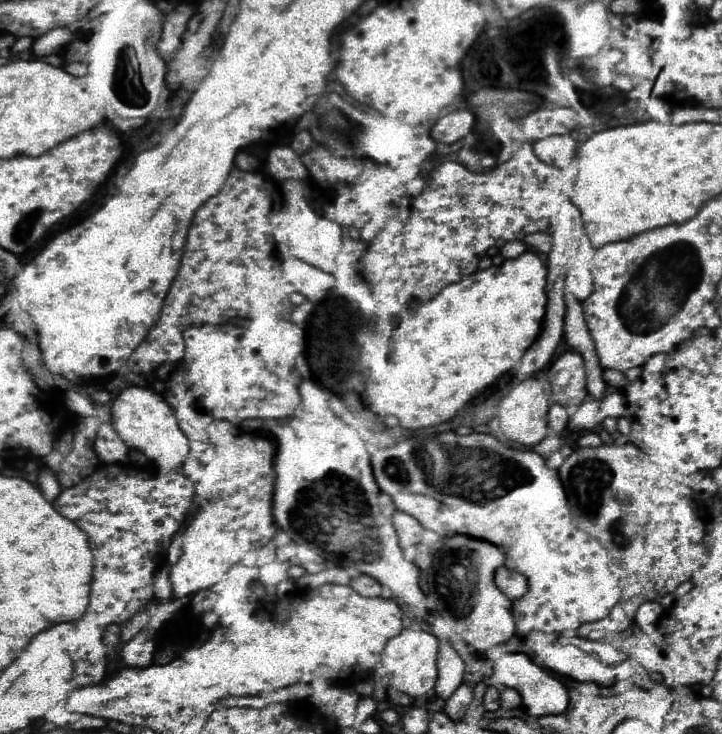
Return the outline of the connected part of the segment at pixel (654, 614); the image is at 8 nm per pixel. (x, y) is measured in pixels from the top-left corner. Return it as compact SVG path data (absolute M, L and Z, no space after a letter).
M644 601L640 607L638 607L638 611L636 611L636 623L640 625L640 629L646 633L646 635L650 635L654 629L656 629L656 621L658 621L658 617L660 617L660 613L662 613L662 607L660 607L660 603L658 601Z

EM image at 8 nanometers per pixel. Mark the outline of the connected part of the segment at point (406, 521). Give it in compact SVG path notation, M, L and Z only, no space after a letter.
M396 511L394 517L394 527L398 531L398 539L400 539L400 547L406 549L406 547L412 547L412 545L418 545L422 541L422 533L424 533L424 527L408 513L402 513L402 511Z

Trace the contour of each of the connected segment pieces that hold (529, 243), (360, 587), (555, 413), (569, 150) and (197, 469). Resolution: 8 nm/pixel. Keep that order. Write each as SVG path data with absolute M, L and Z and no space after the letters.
M530 233L524 239L524 245L532 251L540 251L540 253L548 253L552 249L552 237L546 233Z
M358 575L350 587L364 597L382 597L382 585L370 575Z
M552 403L550 413L548 413L548 423L550 423L552 431L562 433L570 425L570 411L558 403Z
M550 135L534 143L534 153L548 165L566 167L576 155L576 141L570 135Z
M188 457L186 463L182 465L182 473L184 473L186 477L190 477L192 481L200 481L200 475L202 475L202 463L200 463L198 459L194 459L194 457Z

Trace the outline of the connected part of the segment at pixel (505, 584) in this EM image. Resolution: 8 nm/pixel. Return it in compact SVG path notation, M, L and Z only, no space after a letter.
M504 565L498 567L498 571L494 571L494 585L508 597L508 599L516 599L518 595L522 595L526 591L526 581L520 573L508 571Z

